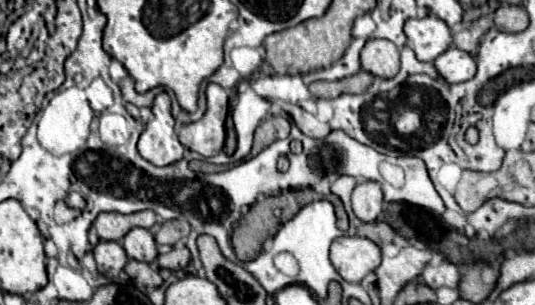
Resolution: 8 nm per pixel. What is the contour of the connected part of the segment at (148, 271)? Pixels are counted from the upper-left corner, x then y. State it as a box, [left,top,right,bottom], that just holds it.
[124,260,162,286]

